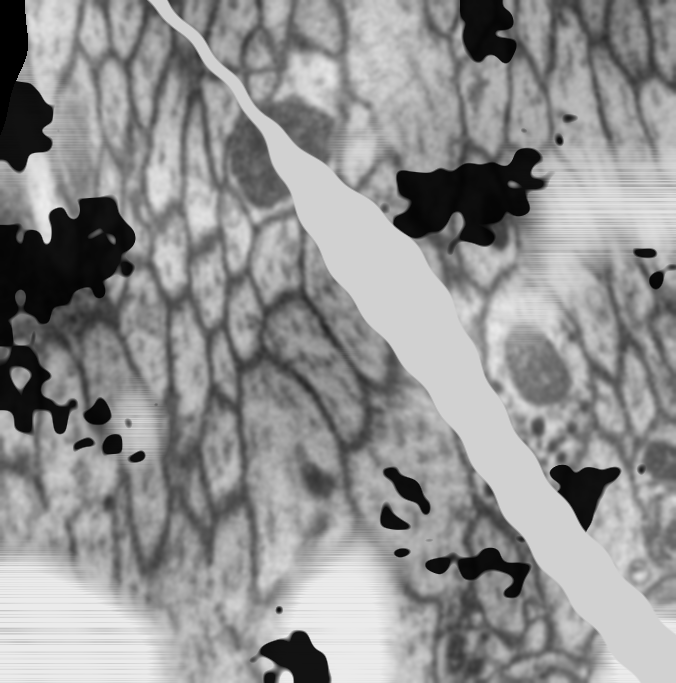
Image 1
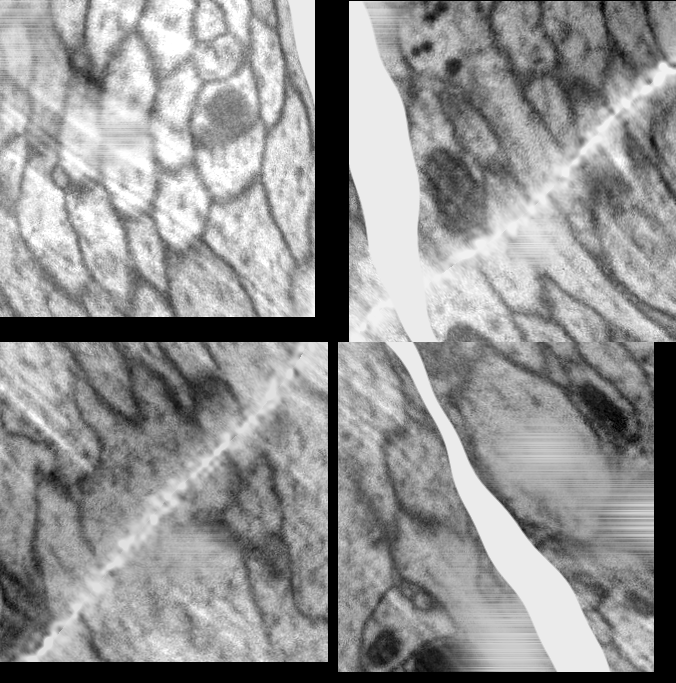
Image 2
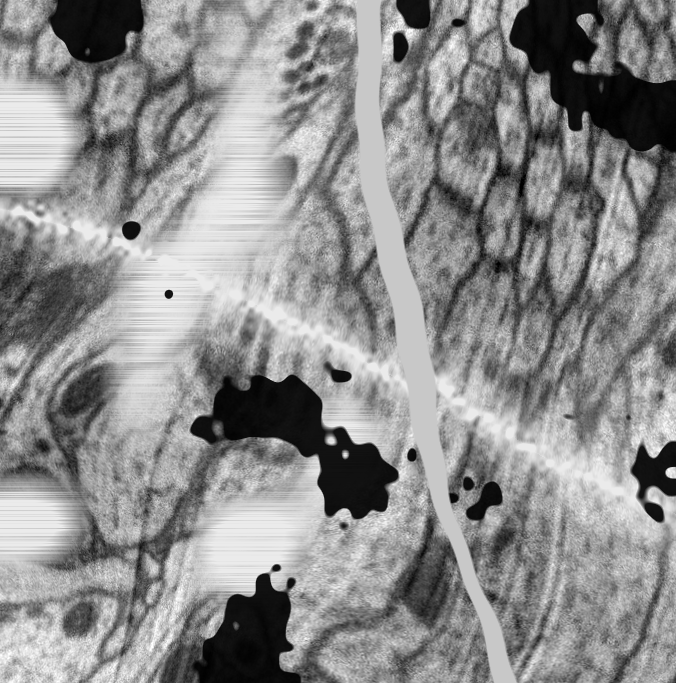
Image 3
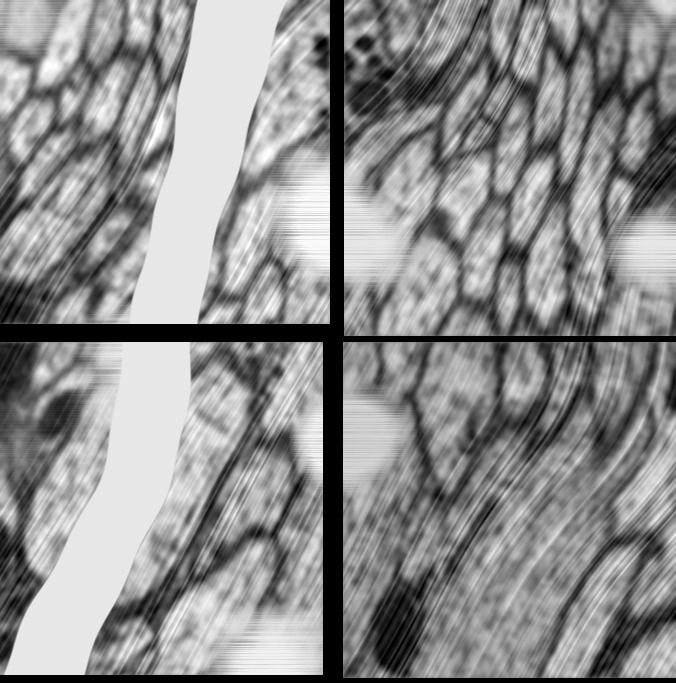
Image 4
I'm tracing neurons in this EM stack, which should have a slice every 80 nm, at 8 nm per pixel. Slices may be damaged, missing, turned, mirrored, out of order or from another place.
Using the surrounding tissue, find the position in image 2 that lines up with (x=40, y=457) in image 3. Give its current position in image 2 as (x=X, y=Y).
(x=642, y=460)

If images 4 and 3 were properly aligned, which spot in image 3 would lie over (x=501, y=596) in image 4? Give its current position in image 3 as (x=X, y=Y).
(x=580, y=542)

